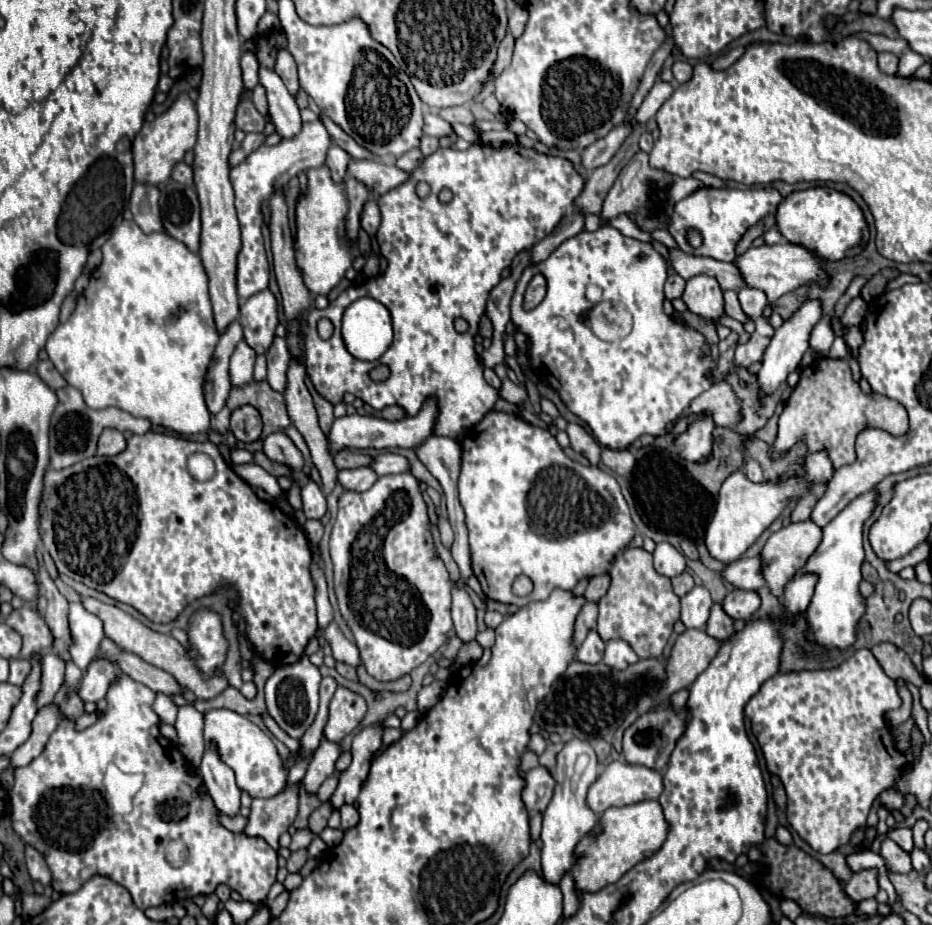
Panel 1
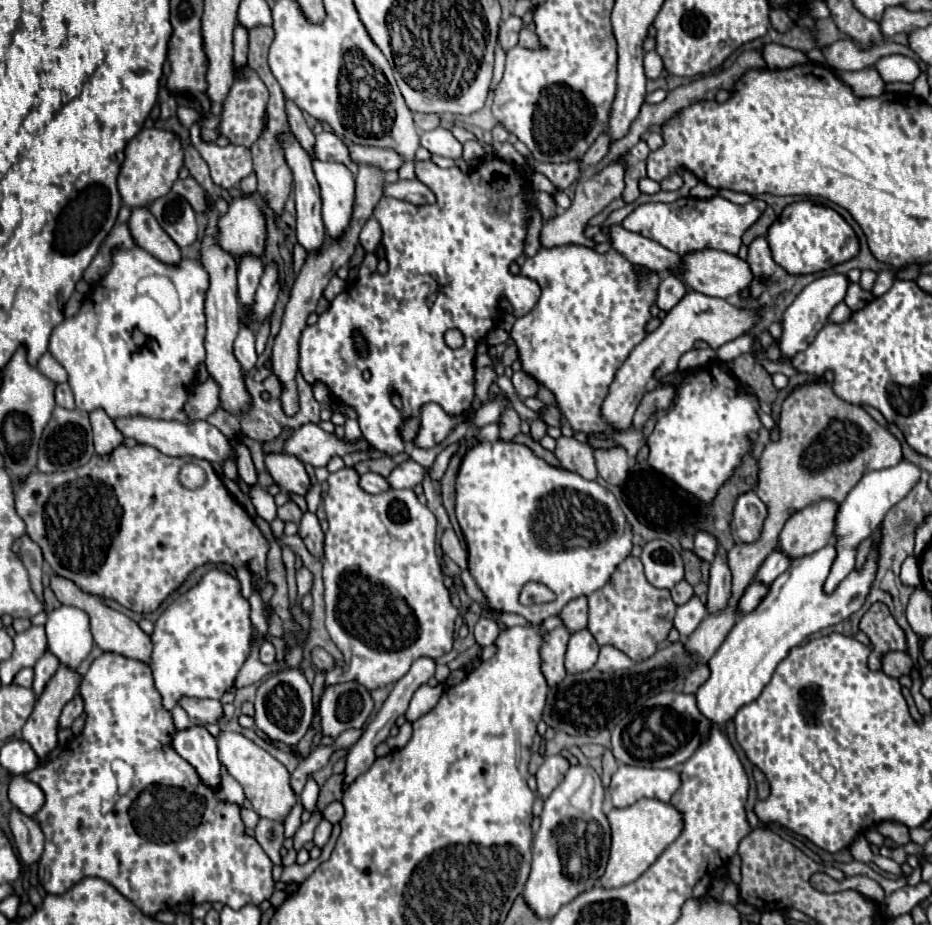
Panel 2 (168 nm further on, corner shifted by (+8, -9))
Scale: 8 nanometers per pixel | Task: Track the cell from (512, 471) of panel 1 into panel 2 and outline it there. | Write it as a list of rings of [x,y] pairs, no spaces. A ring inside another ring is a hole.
[[[495,440],[495,442],[477,442],[473,444],[467,454],[463,456],[461,460],[461,466],[459,466],[459,472],[457,472],[457,480],[455,480],[455,514],[457,514],[457,522],[463,530],[463,536],[465,536],[465,542],[467,542],[467,552],[469,552],[469,572],[471,576],[475,578],[477,586],[481,588],[481,592],[485,594],[485,600],[489,604],[491,610],[495,612],[513,612],[513,614],[519,614],[523,616],[527,622],[531,624],[541,624],[545,618],[553,616],[553,614],[559,614],[563,610],[563,606],[571,600],[575,600],[577,596],[589,596],[593,594],[595,590],[599,590],[607,580],[609,576],[613,574],[613,570],[617,568],[617,564],[621,564],[629,554],[631,554],[631,526],[625,518],[625,514],[621,512],[619,508],[619,502],[615,500],[615,496],[603,488],[601,484],[593,482],[593,480],[585,480],[581,478],[579,474],[575,472],[569,472],[565,468],[555,468],[555,466],[549,466],[545,460],[537,458],[533,454],[533,450],[525,444],[517,444],[517,442],[505,442],[505,440]],[[527,582],[543,582],[547,588],[551,588],[555,592],[555,600],[553,602],[547,602],[547,604],[533,604],[533,606],[521,606],[519,604],[519,592],[521,592],[521,586],[527,584]]]

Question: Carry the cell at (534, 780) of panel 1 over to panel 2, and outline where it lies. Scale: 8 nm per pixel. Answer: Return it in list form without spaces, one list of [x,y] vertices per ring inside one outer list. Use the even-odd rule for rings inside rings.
[[[547,756],[545,758],[545,762],[539,766],[539,770],[535,774],[535,778],[537,778],[537,796],[541,800],[549,798],[549,794],[563,780],[567,768],[569,768],[569,762],[563,756]]]

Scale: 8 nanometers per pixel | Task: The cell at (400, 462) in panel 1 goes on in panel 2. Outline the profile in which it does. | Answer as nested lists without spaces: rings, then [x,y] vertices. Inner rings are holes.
[[[409,458],[391,470],[391,474],[387,476],[387,482],[391,488],[413,488],[421,484],[423,474],[425,474],[423,466],[419,466],[415,460]]]

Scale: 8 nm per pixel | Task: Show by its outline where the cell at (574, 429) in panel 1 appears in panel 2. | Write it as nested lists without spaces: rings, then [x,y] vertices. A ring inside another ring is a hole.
[[[561,436],[557,440],[555,456],[557,456],[557,460],[561,462],[561,466],[565,470],[577,472],[579,476],[583,476],[587,480],[597,478],[595,460],[593,460],[593,448],[589,444],[583,444],[583,442],[575,440],[575,438]]]

